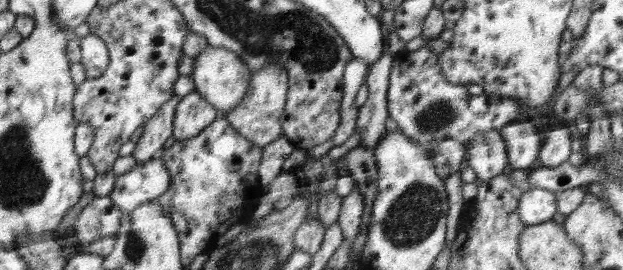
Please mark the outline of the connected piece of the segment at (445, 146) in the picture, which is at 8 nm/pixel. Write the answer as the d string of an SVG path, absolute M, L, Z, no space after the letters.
M453 138L442 139L435 147L435 156L438 175L446 180L450 174L461 171L466 164L467 152L465 145Z

